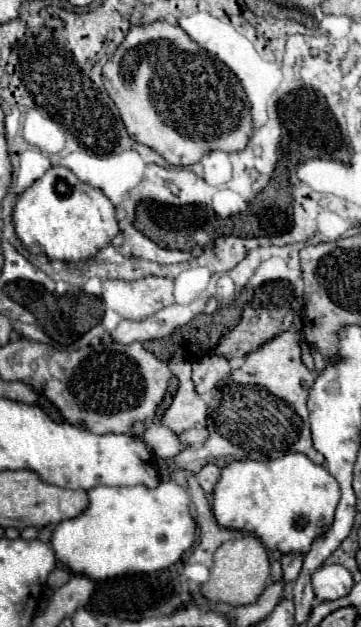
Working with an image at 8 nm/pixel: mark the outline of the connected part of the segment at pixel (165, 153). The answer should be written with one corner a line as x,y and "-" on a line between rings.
156,21
146,27
132,27
114,57
104,65
104,87
116,103
128,135
162,155
170,165
194,165
208,151
242,151
252,137
250,103
240,81
222,61
200,49
178,25

